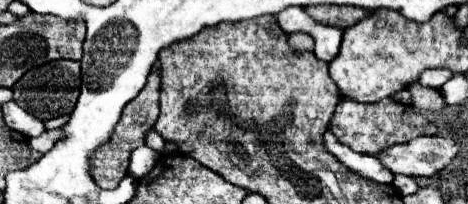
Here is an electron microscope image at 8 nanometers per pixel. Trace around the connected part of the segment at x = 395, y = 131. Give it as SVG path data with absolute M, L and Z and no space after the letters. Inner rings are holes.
M343 98L343 100L339 100L339 104L335 108L335 114L331 118L329 128L341 144L349 146L355 152L373 154L373 156L383 152L383 148L391 148L395 144L409 142L417 136L437 134L437 126L433 122L429 122L425 116L415 112L411 106L397 104L395 100L389 100L389 98L379 100L375 104L363 104L357 100Z

